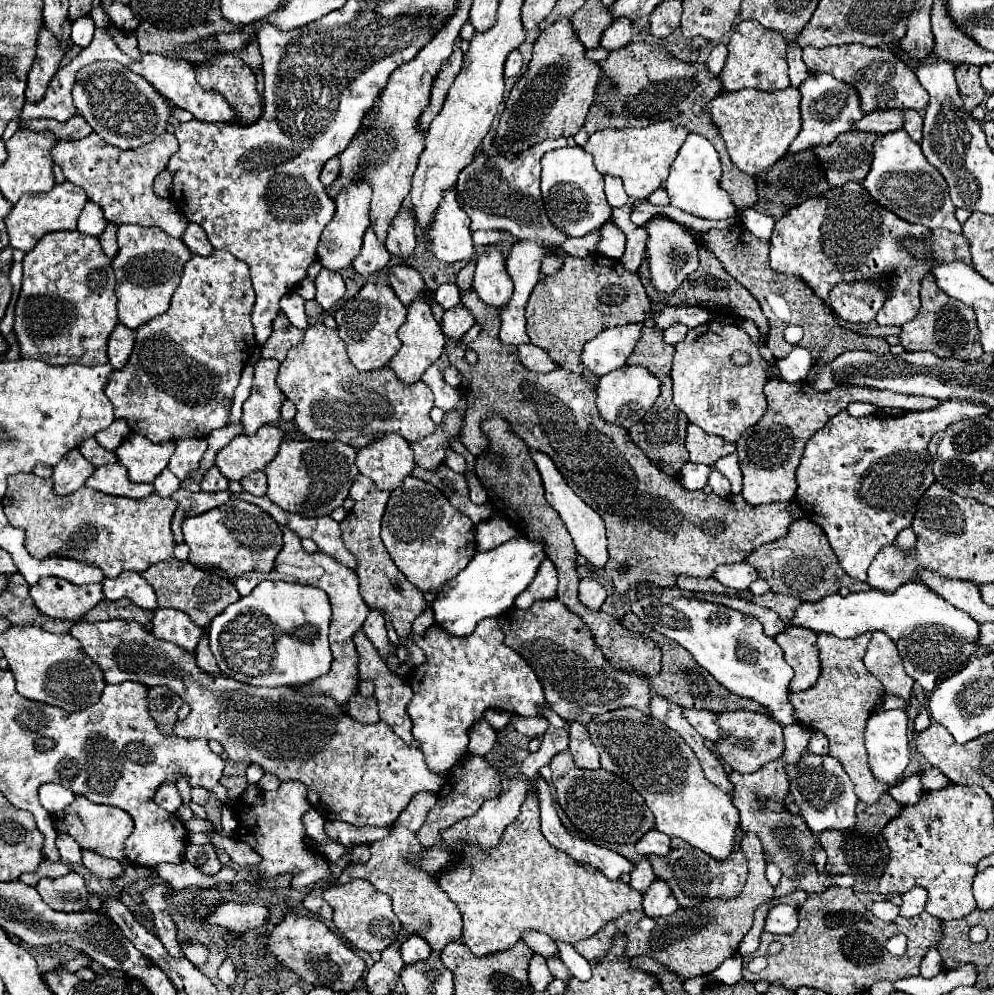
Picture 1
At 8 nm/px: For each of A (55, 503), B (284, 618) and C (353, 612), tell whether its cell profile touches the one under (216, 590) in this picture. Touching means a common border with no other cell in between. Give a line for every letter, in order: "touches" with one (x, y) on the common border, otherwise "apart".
A: touches (156, 563)
B: touches (223, 610)
C: touches (236, 589)

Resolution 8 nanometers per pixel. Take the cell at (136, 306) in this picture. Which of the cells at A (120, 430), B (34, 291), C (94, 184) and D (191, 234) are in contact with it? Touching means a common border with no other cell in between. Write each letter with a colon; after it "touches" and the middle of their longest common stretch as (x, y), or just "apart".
A: apart
B: touches (114, 291)
C: touches (151, 225)
D: touches (186, 245)

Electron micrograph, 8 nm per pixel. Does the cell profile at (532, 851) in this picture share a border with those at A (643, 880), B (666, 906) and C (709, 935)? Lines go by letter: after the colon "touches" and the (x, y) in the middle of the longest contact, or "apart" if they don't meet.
A: touches (634, 888)
B: touches (641, 902)
C: touches (606, 923)

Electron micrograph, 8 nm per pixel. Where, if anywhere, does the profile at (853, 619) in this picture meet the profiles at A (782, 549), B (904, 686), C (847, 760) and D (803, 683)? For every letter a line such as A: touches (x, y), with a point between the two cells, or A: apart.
A: touches (820, 598)
B: touches (897, 649)
C: touches (843, 638)
D: touches (805, 627)

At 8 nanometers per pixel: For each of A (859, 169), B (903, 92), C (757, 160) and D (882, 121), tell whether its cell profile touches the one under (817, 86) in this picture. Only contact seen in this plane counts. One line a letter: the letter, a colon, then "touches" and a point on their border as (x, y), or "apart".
A: touches (832, 141)
B: touches (846, 82)
C: touches (801, 119)
D: touches (856, 121)

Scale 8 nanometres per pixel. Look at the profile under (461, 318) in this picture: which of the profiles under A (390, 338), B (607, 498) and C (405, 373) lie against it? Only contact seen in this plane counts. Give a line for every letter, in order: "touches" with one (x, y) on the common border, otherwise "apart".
A: apart
B: touches (469, 311)
C: touches (441, 332)

